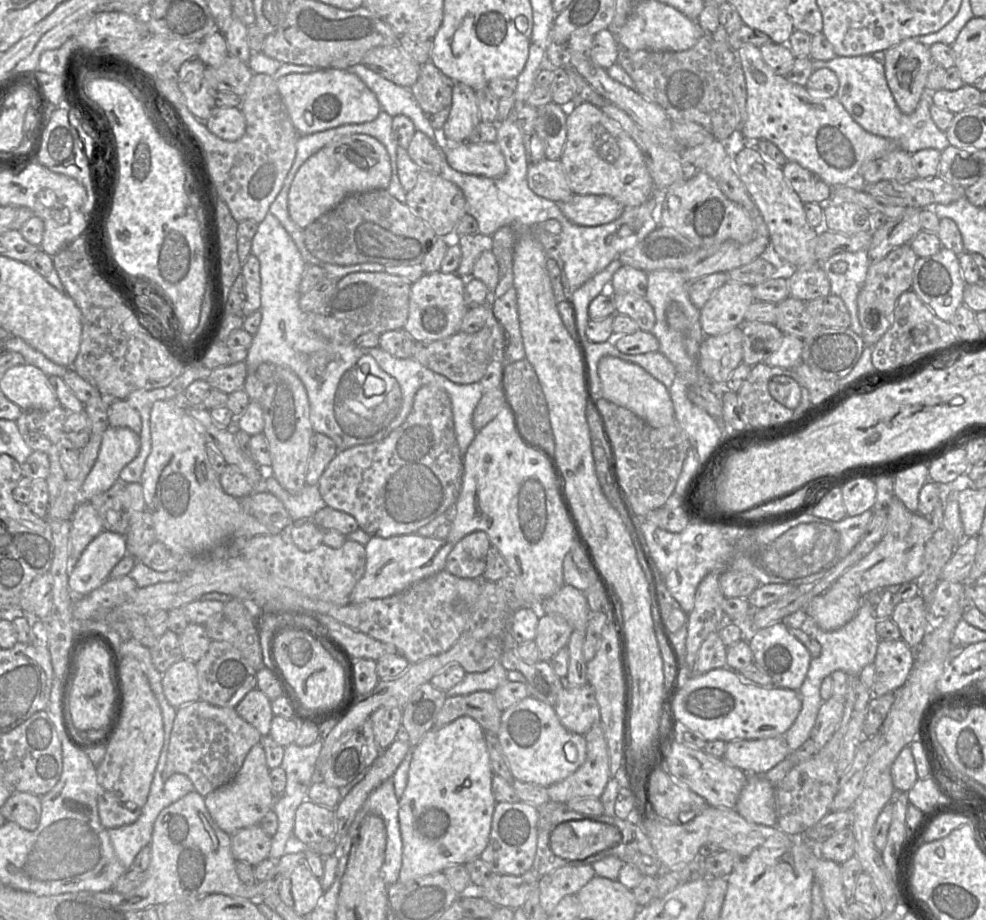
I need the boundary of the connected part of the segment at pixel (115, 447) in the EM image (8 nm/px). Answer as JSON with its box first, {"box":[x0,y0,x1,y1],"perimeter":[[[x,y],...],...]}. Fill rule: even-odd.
{"box":[77,427,139,503],"perimeter":[[[108,427],[97,459],[77,495],[77,503],[90,502],[93,496],[110,489],[119,480],[121,470],[137,456],[139,449],[139,434],[126,427]]]}

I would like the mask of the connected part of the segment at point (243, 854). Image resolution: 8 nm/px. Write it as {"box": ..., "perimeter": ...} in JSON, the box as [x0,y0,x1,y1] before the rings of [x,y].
{"box":[231,825,272,866],"perimeter":[[[253,825],[232,835],[231,852],[236,860],[256,866],[269,857],[271,843],[272,836],[260,825]]]}

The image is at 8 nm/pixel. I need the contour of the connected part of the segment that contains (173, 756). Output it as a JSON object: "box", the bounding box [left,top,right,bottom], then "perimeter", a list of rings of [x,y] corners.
{"box":[165,700,262,797],"perimeter":[[[197,700],[176,709],[165,770],[169,776],[174,773],[186,775],[193,783],[195,792],[205,797],[234,779],[248,752],[254,745],[259,744],[262,735],[242,719],[233,708],[213,706],[205,701]]]}

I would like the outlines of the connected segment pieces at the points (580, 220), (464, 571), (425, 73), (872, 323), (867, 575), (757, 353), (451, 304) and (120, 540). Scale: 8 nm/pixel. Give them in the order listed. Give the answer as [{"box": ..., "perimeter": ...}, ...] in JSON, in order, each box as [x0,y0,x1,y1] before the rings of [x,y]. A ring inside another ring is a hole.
[{"box":[560,194,625,226],"perimeter":[[[573,194],[560,204],[564,215],[580,226],[598,226],[617,219],[625,206],[607,195]]]},{"box":[444,532,491,579],"perimeter":[[[473,532],[462,538],[449,553],[444,570],[469,579],[482,579],[491,542],[485,532]]]},{"box":[411,61,454,114],"perimeter":[[[428,61],[421,65],[411,91],[422,110],[426,114],[433,114],[451,105],[454,85],[450,77]]]},{"box":[858,244,918,345],"perimeter":[[[910,244],[902,245],[889,252],[884,258],[871,263],[867,279],[859,292],[858,318],[862,327],[865,344],[875,345],[893,323],[894,310],[898,298],[911,290],[914,266],[918,259]]]},{"box":[836,496,932,597],"perimeter":[[[894,496],[889,506],[888,522],[883,538],[869,554],[845,571],[836,583],[847,588],[857,588],[860,595],[865,597],[876,589],[914,582],[924,570],[926,545],[932,536],[930,519],[908,510],[903,502]]]},{"box":[741,322,783,366],"perimeter":[[[748,322],[741,325],[743,332],[743,359],[748,366],[754,366],[772,354],[781,342],[783,333],[776,324]]]},{"box":[403,273,468,342],"perimeter":[[[425,273],[411,284],[409,314],[403,327],[415,342],[442,340],[460,331],[468,309],[464,299],[465,278],[457,273]]]},{"box":[68,531,127,596],"perimeter":[[[102,531],[89,543],[70,572],[68,585],[71,592],[75,596],[84,596],[100,587],[127,554],[125,535]]]}]

